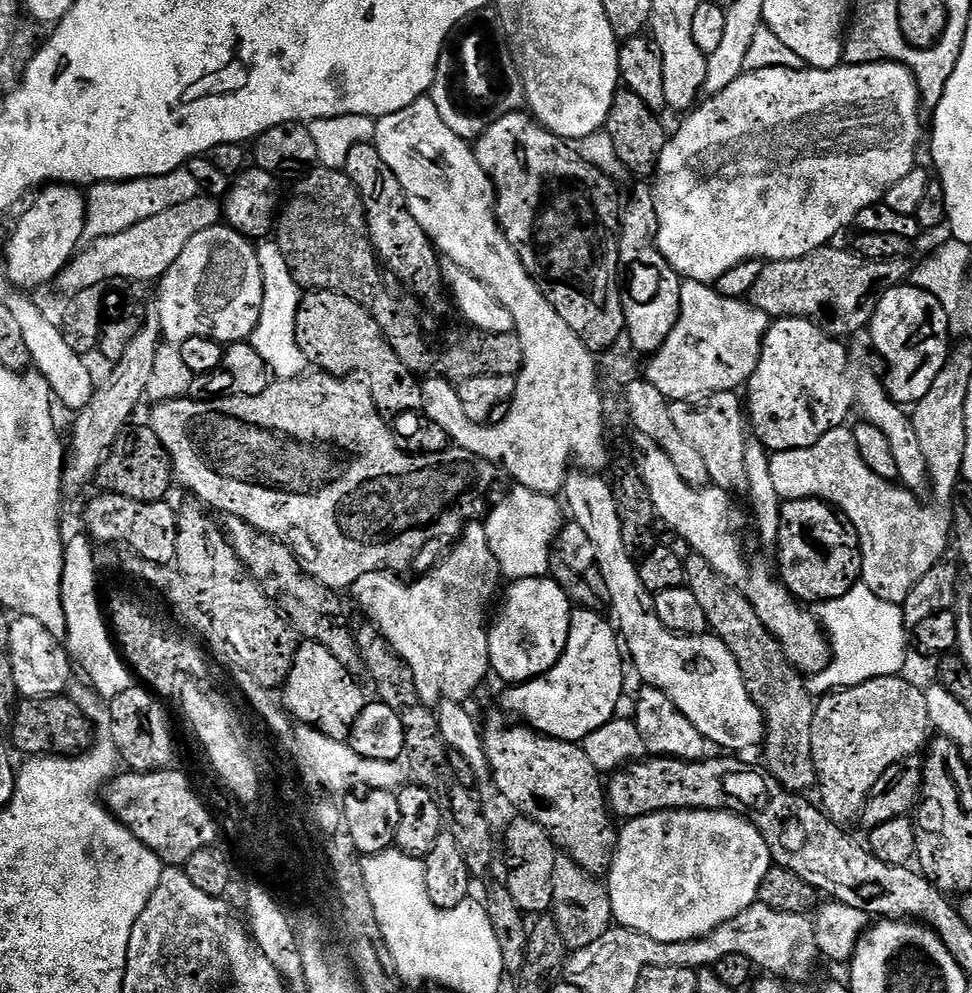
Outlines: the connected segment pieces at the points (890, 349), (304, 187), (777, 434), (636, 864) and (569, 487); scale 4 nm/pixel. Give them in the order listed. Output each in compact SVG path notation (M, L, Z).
M915 286L892 288L878 302L872 315L872 344L888 363L886 383L892 399L901 406L915 406L930 394L935 380L948 364L953 341L948 341L950 312L934 294Z
M320 166L300 179L288 206L288 252L297 283L315 291L334 291L356 299L368 296L368 291L376 292L376 280L382 277L383 271L369 234L371 209L368 198L357 190L352 179L341 169Z
M785 316L777 319L775 323L769 327L768 334L764 339L764 348L760 351L760 361L754 370L754 374L748 379L746 385L746 391L748 391L748 396L746 395L746 404L750 409L750 420L754 425L755 435L757 432L757 434L760 435L761 442L764 443L766 447L772 448L771 451L773 453L794 450L795 448L814 447L828 431L841 427L841 425L847 421L844 419L851 414L852 408L854 412L854 409L857 407L856 380L854 379L854 372L852 376L852 360L848 357L848 352L844 349L843 342L835 340L835 338L840 338L833 335L831 331L829 331L830 333L823 332L816 323L817 321L815 319L805 318L803 316Z
M650 812L646 816L637 816L629 819L628 824L621 829L618 836L617 859L613 863L612 871L606 876L606 887L608 897L612 903L612 915L615 923L621 928L629 928L638 934L642 934L646 938L654 938L658 942L666 942L667 944L677 944L678 942L686 942L687 940L697 940L703 936L708 936L716 928L722 926L726 922L730 922L738 918L740 914L757 903L760 887L768 877L768 873L774 867L772 859L772 848L765 835L761 832L751 820L736 815L734 812Z
M580 472L569 477L565 481L564 495L569 513L573 521L585 529L588 535L595 542L597 550L598 567L605 577L610 594L609 603L614 606L614 612L620 622L618 628L632 654L634 664L642 676L643 683L651 687L662 689L675 701L680 712L686 714L690 722L701 730L719 749L732 754L744 754L744 751L752 746L759 747L767 735L767 720L764 712L748 692L741 667L738 660L729 650L727 644L714 634L702 634L696 636L681 636L680 633L672 632L658 616L656 608L656 597L643 578L639 563L635 562L633 551L625 540L623 532L624 519L621 516L619 497L615 489L602 478L601 475L590 472Z

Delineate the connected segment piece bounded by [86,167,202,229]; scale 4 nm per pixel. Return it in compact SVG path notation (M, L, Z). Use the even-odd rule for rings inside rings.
M187 167L179 168L165 176L151 176L145 180L122 180L110 184L91 185L86 196L86 212L92 216L120 216L121 229L132 228L141 224L146 218L154 218L154 214L162 214L182 202L190 202L201 195L201 180L194 178Z

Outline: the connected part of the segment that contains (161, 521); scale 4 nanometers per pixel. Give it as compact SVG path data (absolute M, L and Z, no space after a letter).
M108 490L105 496L96 496L88 504L84 512L84 520L88 523L88 532L97 541L119 541L132 547L142 558L150 559L156 564L171 565L178 553L176 543L180 538L178 515L168 502L138 502L134 498L119 496Z

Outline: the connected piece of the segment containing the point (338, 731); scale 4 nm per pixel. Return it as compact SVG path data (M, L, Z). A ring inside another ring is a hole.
M301 643L300 649L296 652L296 659L291 663L282 684L285 709L301 725L309 724L309 729L322 735L347 741L360 715L370 703L370 697L364 693L360 680L361 677L352 673L326 646Z

